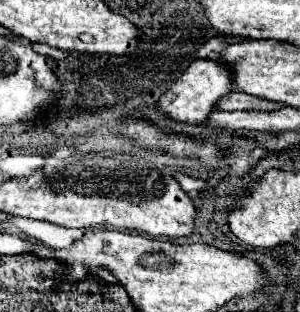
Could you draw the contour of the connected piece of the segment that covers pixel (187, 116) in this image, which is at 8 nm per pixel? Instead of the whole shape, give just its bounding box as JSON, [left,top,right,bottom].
[158,60,232,122]

